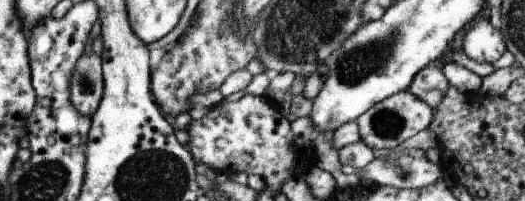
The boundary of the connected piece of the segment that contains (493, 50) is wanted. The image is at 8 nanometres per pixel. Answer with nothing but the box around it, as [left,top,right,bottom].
[461,19,507,64]

